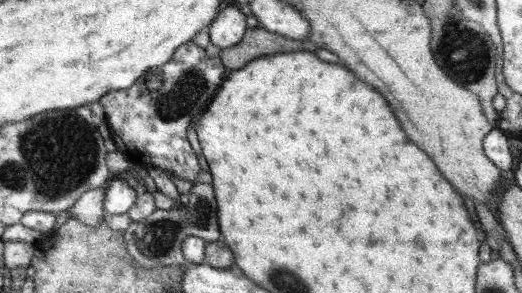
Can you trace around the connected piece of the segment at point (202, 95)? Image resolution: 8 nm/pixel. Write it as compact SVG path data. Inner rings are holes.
M191 40L178 47L170 62L152 70L161 77L159 90L147 88L146 76L127 89L107 92L98 102L105 108L104 120L116 150L136 165L153 166L167 172L173 181L180 178L195 183L201 165L187 141L187 129L195 117L210 107L228 71L219 56L207 55L204 48L197 47Z

